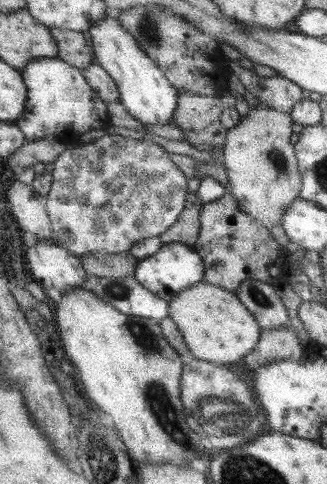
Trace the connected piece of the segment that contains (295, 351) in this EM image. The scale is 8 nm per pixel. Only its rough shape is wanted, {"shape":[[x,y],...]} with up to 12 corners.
{"shape":[[290,324],[262,330],[247,369],[301,360],[306,348]]}

